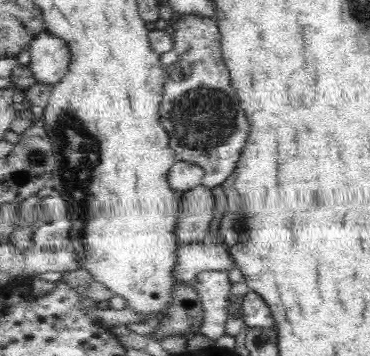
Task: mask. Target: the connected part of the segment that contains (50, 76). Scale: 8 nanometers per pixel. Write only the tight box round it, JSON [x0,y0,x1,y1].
[29,32,70,84]

